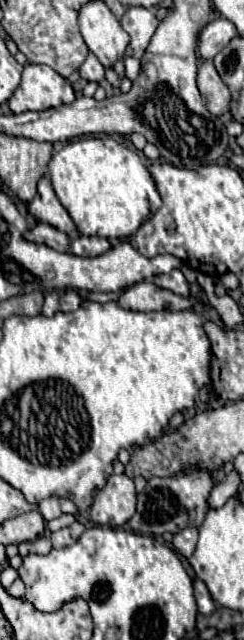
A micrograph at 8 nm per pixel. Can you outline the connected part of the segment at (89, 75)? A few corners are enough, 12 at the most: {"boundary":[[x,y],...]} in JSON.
{"boundary":[[90,53],[78,73],[86,81],[102,81],[104,67]]}

